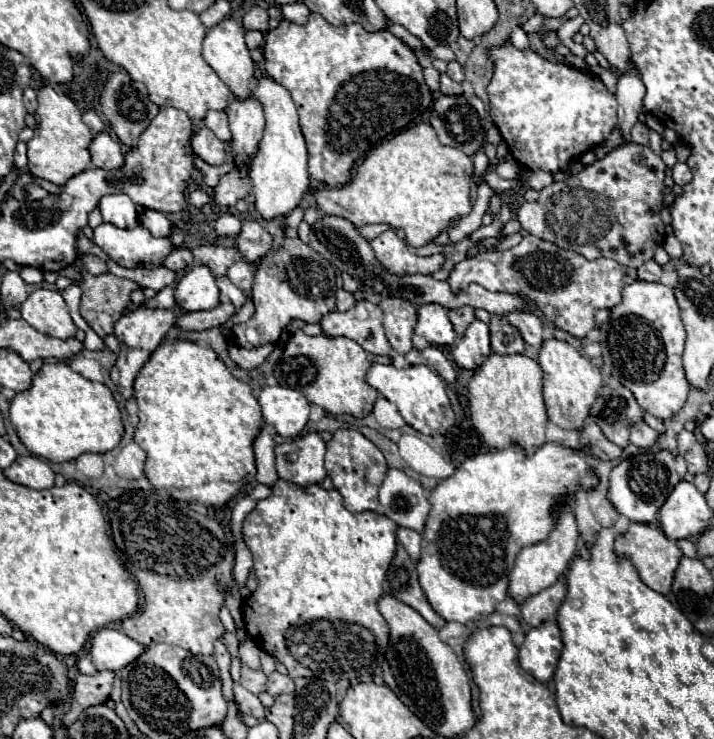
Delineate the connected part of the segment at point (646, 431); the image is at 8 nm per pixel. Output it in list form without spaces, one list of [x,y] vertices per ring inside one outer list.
[[[639,421],[639,423],[633,423],[631,425],[631,443],[641,447],[641,449],[647,449],[655,443],[657,439],[657,431],[651,429],[645,421]]]

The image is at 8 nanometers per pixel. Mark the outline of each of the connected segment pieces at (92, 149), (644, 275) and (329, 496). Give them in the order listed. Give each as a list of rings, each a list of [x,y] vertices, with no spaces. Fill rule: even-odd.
[[[99,133],[89,145],[89,153],[93,157],[95,167],[99,167],[99,169],[113,171],[123,165],[121,143],[115,137],[111,137],[109,133]]]
[[[647,261],[647,263],[643,263],[643,265],[637,269],[637,277],[643,279],[643,281],[659,281],[661,271],[663,271],[663,269],[661,269],[655,261]]]
[[[279,479],[273,487],[271,497],[257,501],[255,509],[251,513],[247,513],[245,521],[243,521],[243,539],[249,547],[249,551],[253,553],[253,567],[257,573],[257,589],[243,601],[243,621],[245,621],[245,629],[247,635],[253,639],[253,643],[263,649],[265,653],[273,655],[279,659],[279,663],[283,663],[289,671],[291,679],[297,677],[321,677],[325,681],[339,681],[341,677],[359,677],[359,675],[371,675],[375,673],[375,669],[381,665],[381,661],[385,659],[385,649],[389,643],[389,629],[387,629],[387,621],[383,619],[383,615],[377,609],[377,599],[381,597],[383,589],[383,579],[385,573],[391,565],[391,559],[395,555],[395,523],[391,523],[391,519],[387,519],[385,515],[379,515],[375,511],[363,511],[363,513],[349,513],[343,503],[341,503],[341,495],[339,491],[331,489],[323,489],[321,485],[309,485],[309,487],[299,487],[295,483],[283,481]]]

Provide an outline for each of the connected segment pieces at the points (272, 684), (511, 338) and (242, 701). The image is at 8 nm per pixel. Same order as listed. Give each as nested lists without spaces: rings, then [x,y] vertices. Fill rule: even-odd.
[[[273,671],[269,675],[269,683],[267,683],[267,693],[277,697],[277,695],[283,695],[283,693],[293,693],[295,691],[295,683],[287,677],[287,675],[281,675],[279,671]]]
[[[491,315],[491,351],[499,355],[517,355],[525,353],[525,341],[519,331],[511,327],[501,315]]]
[[[233,683],[233,693],[235,693],[235,701],[241,705],[239,711],[245,715],[253,715],[257,719],[265,717],[265,707],[261,705],[259,697],[249,693],[245,687],[241,687],[239,683]]]

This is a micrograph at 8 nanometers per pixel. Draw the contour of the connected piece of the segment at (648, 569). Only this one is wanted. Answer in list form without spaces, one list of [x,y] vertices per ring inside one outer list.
[[[631,523],[627,533],[615,537],[613,551],[617,555],[631,559],[631,563],[637,567],[639,577],[643,579],[643,583],[647,583],[647,587],[655,587],[655,591],[659,591],[661,595],[667,595],[671,591],[673,575],[675,575],[675,569],[677,569],[683,553],[675,541],[671,541],[663,535],[663,531],[659,527],[647,525],[647,523]]]

